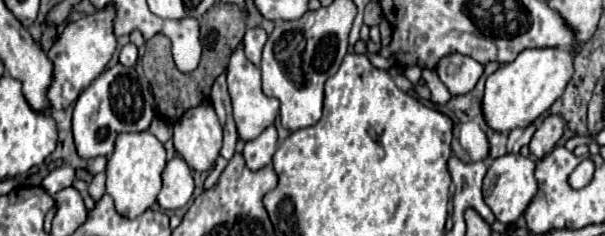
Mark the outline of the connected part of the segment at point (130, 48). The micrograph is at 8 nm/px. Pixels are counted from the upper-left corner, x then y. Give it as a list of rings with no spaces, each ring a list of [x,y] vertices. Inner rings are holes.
[[[128,42],[128,44],[122,48],[122,52],[120,52],[120,64],[124,64],[124,66],[134,66],[136,60],[138,60],[138,48],[136,48],[132,42]]]

